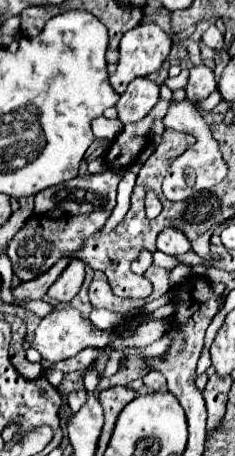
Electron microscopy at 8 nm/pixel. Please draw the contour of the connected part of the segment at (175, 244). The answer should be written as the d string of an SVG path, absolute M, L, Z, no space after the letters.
M164 229L160 235L158 235L158 251L166 253L166 255L172 255L172 257L178 257L178 255L184 255L188 253L192 247L190 247L190 241L186 239L186 235L178 229Z

